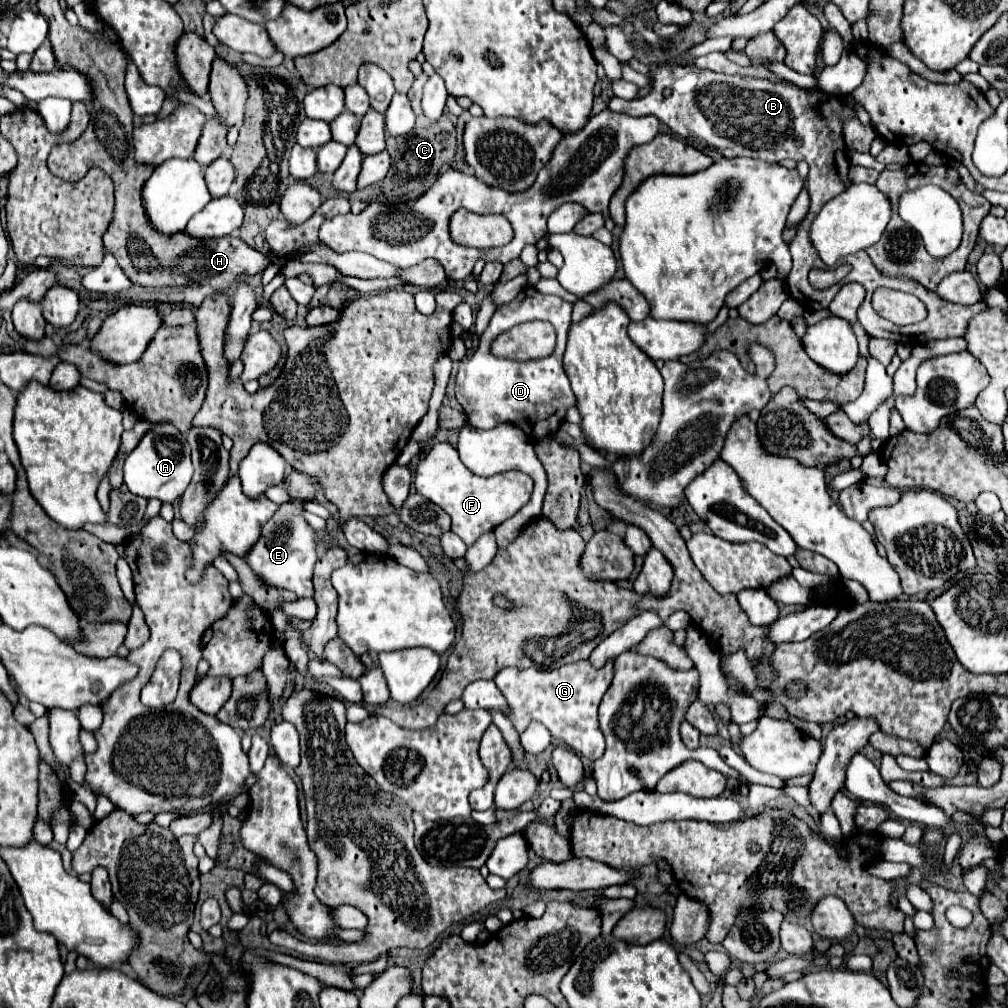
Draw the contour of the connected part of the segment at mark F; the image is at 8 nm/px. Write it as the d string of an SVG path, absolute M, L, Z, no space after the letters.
M437 443L417 465L415 491L425 499L439 505L449 513L453 525L451 531L457 533L467 545L475 543L483 531L495 529L499 523L513 517L523 505L529 503L533 493L533 479L519 471L509 471L507 475L477 477L459 459L457 449L449 443Z

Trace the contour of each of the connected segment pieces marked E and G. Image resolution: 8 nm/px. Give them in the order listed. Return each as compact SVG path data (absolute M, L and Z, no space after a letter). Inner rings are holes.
M291 471L283 487L293 497L293 503L281 505L279 511L271 517L271 521L263 525L263 535L259 543L255 543L255 547L251 549L251 555L247 555L245 561L253 567L253 571L257 571L257 575L267 585L295 591L297 597L313 597L311 575L313 575L313 565L317 561L317 535L301 517L303 513L301 501L307 497L313 497L319 487L311 481L309 475L299 475L299 471Z
M579 661L563 665L553 671L541 671L539 667L531 669L507 667L497 673L494 681L508 702L510 713L506 716L519 735L535 719L549 729L551 737L555 739L559 737L577 755L595 761L605 751L605 739L597 721L597 707L607 687L611 685L611 675L613 661L607 663L607 667L601 667L599 671L595 671L595 667L591 667L589 661Z

